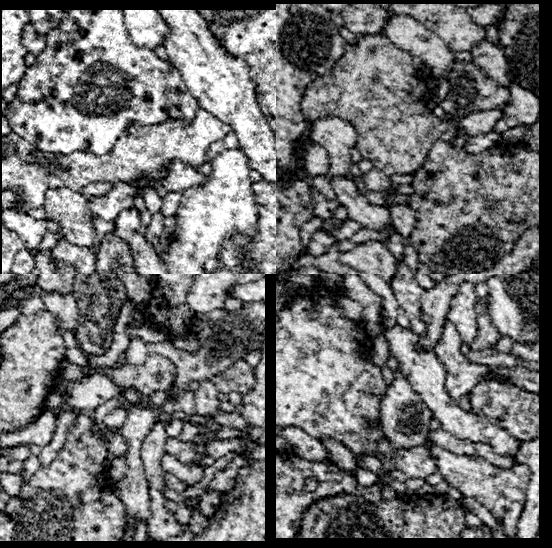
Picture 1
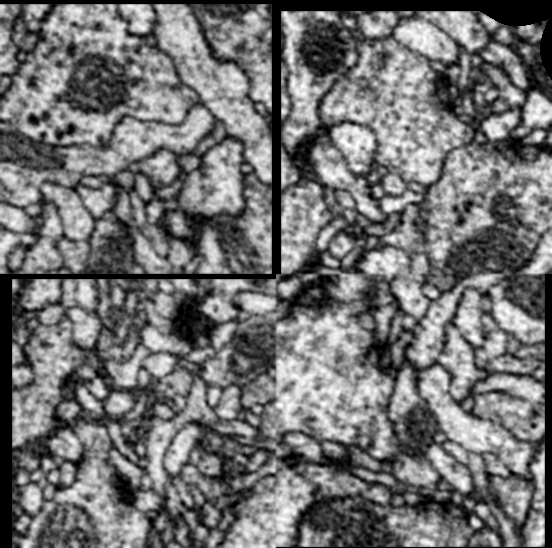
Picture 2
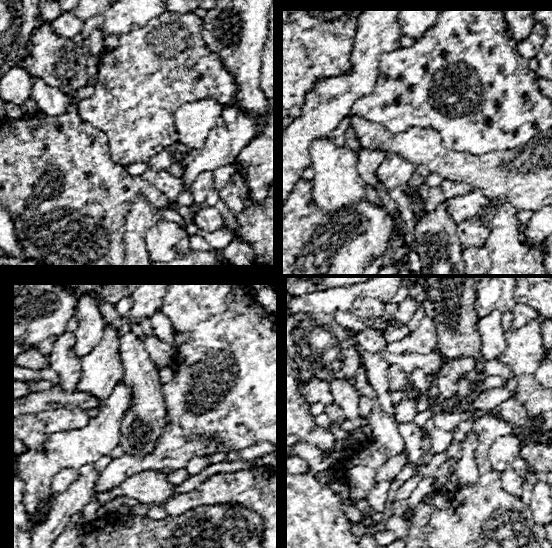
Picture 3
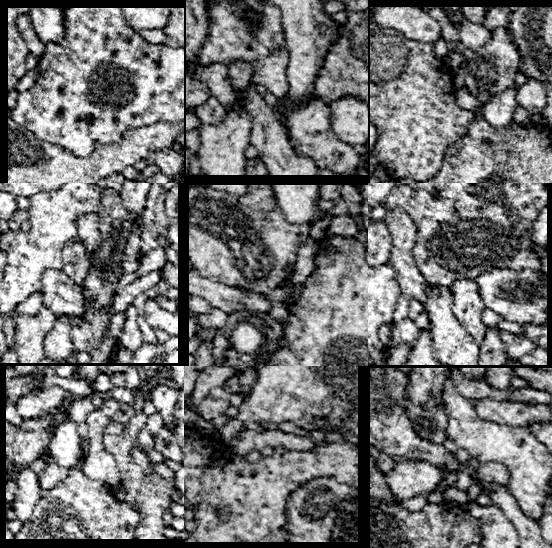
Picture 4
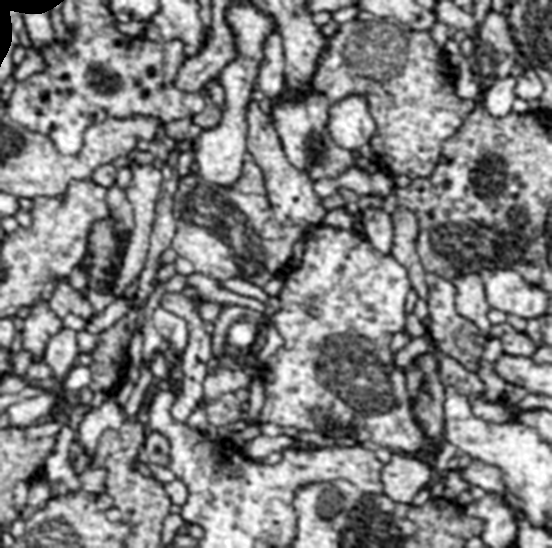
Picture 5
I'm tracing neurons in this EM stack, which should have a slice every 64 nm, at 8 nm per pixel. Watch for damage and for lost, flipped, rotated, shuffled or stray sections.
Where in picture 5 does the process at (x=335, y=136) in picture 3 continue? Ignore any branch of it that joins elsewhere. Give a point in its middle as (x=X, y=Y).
(x=211, y=117)

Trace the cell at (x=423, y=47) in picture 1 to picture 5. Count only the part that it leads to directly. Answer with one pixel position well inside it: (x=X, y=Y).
(x=399, y=5)

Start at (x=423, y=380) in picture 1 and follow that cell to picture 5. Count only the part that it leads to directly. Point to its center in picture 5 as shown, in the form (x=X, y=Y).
(x=529, y=468)

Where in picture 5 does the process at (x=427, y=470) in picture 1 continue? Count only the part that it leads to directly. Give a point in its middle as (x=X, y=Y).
(x=403, y=477)

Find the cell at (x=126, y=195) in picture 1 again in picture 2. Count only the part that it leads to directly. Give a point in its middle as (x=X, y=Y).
(x=97, y=202)

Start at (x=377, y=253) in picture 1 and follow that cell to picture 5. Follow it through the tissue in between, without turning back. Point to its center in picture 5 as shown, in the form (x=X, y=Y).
(x=379, y=230)

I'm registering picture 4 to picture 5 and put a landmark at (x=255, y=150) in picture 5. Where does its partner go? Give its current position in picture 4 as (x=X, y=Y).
(x=257, y=142)

